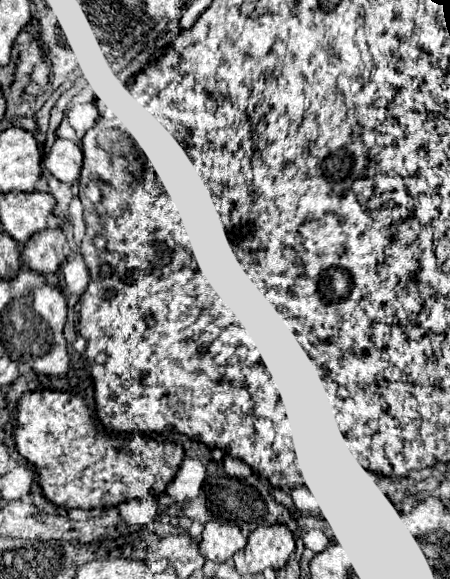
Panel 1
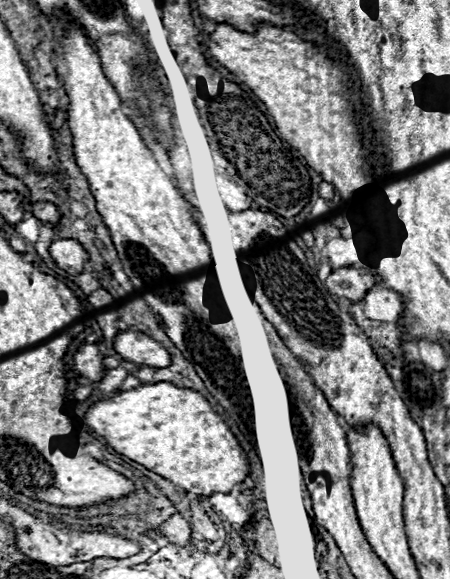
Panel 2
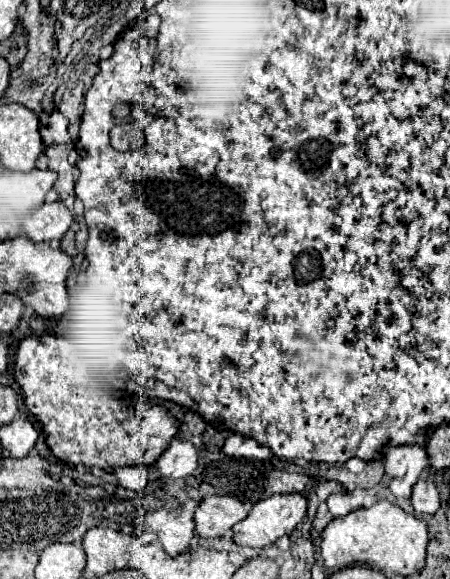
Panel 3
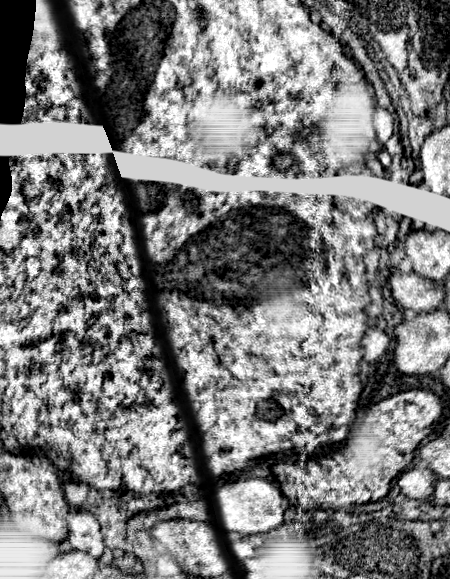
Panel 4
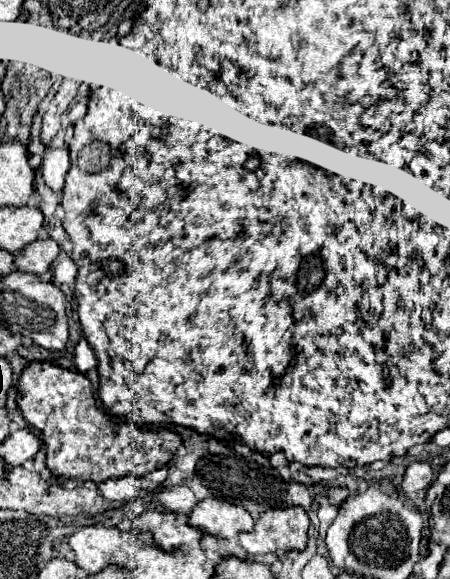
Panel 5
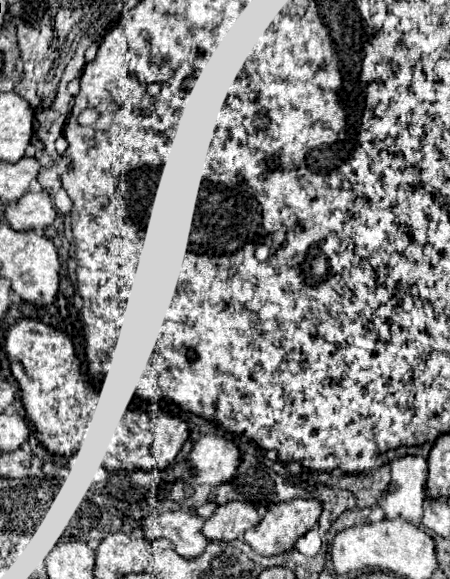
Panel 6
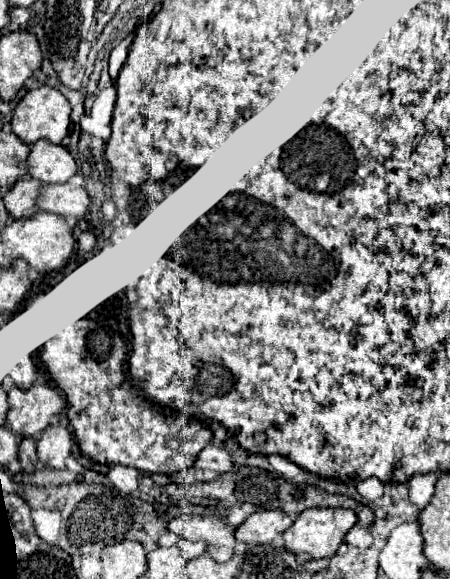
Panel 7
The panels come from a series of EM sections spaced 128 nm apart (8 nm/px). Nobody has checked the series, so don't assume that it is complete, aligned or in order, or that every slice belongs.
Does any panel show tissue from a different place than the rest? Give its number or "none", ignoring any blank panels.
2

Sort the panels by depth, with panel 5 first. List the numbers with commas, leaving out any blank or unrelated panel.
5, 1, 3, 6, 4, 7

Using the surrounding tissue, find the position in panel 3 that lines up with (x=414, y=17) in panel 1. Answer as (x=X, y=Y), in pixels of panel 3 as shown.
(x=397, y=16)

